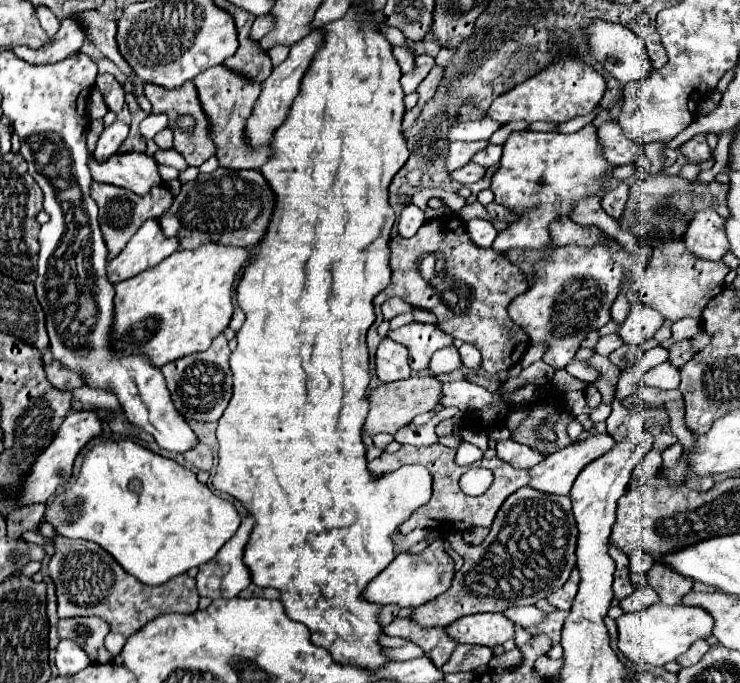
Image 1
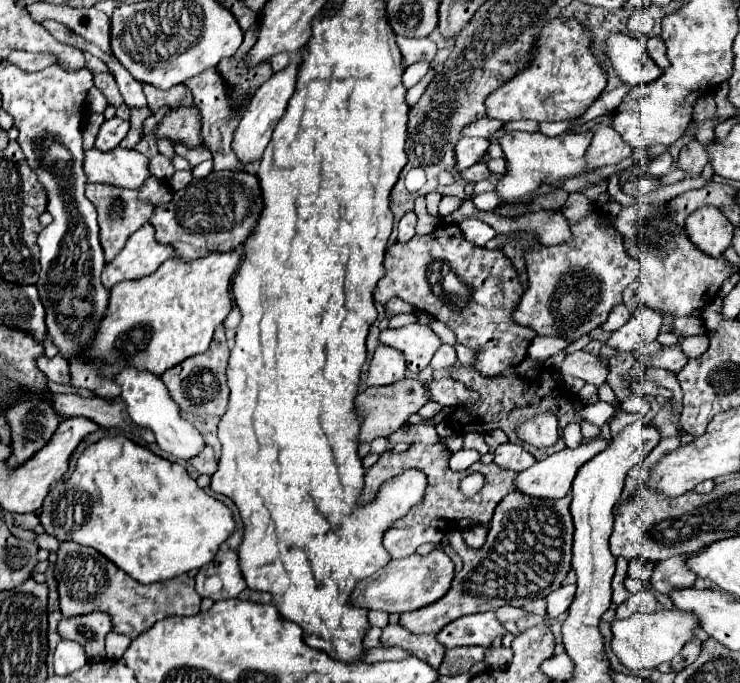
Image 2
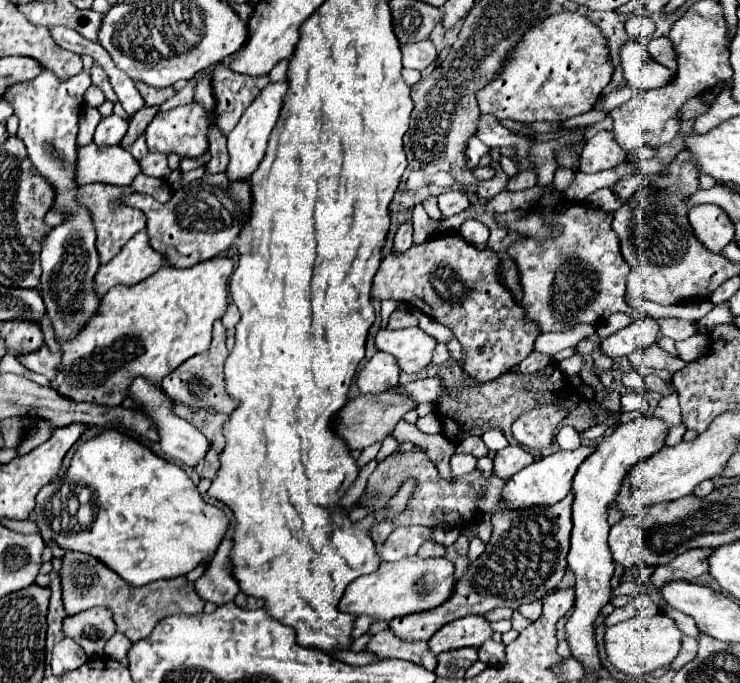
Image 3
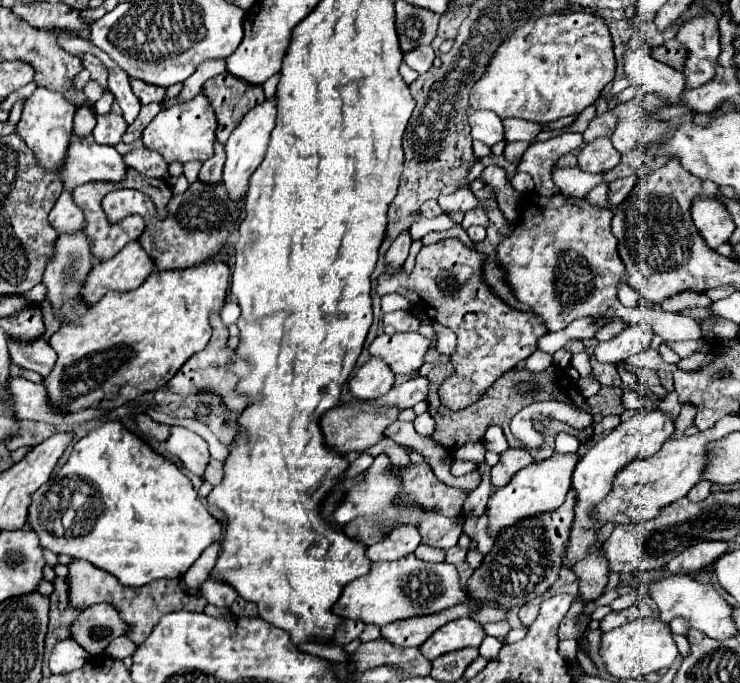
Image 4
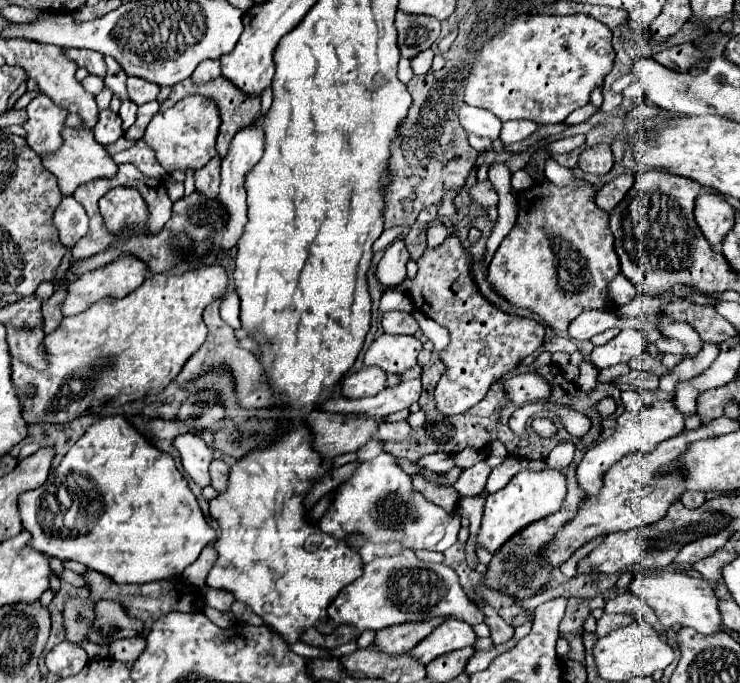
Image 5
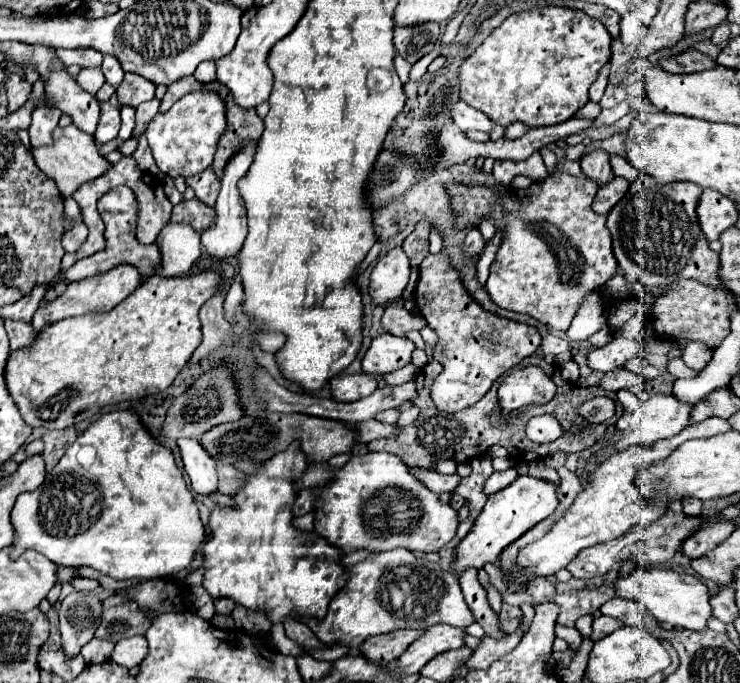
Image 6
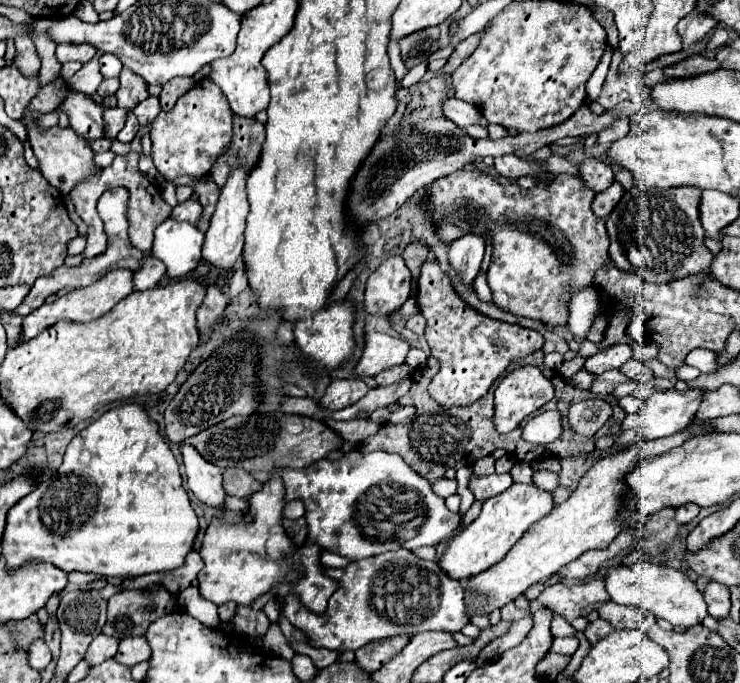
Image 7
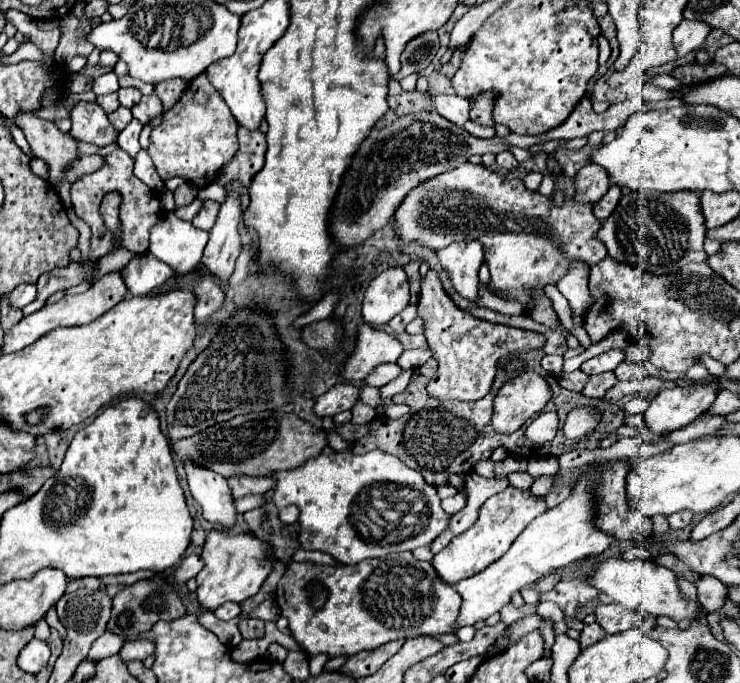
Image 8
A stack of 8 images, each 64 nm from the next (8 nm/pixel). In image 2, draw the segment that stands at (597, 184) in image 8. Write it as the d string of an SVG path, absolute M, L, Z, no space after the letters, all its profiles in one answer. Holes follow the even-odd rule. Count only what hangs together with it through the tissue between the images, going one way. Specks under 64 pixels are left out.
M600 126L594 132L592 142L586 150L586 172L594 172L610 164L620 164L630 156L632 156L632 148L620 142L616 130L612 126Z

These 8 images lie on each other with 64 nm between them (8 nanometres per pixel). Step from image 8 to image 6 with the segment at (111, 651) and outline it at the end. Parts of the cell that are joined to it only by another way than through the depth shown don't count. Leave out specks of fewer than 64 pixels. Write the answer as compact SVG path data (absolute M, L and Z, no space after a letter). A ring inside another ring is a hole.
M94 638L92 642L88 642L88 646L84 646L84 650L80 652L84 656L84 660L88 664L98 664L98 662L104 662L110 658L114 650L114 644L110 640L100 640L100 638Z

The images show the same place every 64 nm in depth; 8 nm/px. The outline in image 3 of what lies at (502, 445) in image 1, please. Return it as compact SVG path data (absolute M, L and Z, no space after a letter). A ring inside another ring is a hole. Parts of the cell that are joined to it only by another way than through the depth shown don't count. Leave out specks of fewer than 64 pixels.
M506 446L494 458L494 474L498 478L508 480L516 472L520 472L522 468L530 466L532 462L534 462L534 456L526 448L522 448L522 446Z

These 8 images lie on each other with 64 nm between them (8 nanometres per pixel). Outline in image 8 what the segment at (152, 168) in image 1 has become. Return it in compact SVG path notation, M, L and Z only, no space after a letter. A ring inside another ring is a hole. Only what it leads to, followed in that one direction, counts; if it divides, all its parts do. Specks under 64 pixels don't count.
M20 112L14 122L24 132L32 152L48 162L50 184L60 182L68 162L76 158L76 140L70 134L62 134L54 122L42 120L34 112Z

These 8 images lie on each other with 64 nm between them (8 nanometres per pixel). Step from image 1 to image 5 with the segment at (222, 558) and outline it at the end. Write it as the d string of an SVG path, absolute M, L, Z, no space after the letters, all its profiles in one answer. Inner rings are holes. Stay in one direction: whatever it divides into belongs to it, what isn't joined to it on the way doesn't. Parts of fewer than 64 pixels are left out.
M206 588L206 604L220 612L228 612L230 606L234 604L234 598L230 594L226 594L224 590L208 590Z

